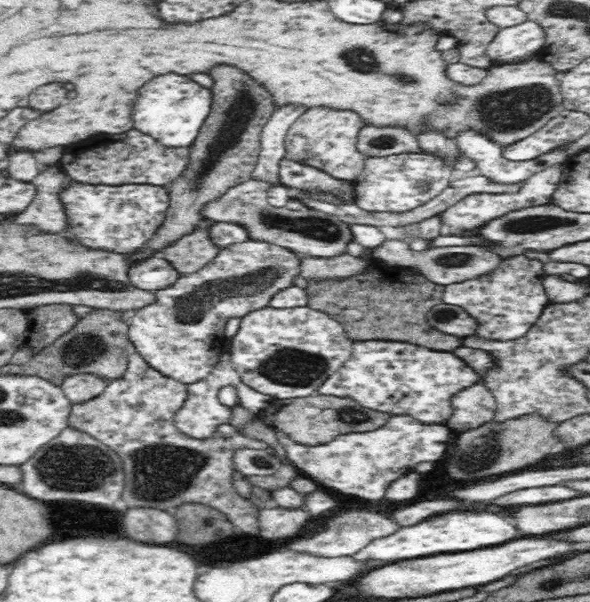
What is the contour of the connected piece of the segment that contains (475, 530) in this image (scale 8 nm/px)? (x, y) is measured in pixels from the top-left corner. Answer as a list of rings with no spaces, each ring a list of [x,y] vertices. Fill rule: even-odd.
[[[453,510],[453,512],[433,516],[425,522],[421,522],[421,524],[409,526],[409,528],[399,528],[389,536],[375,538],[365,548],[355,552],[351,558],[357,560],[357,562],[369,562],[369,560],[397,562],[397,560],[419,558],[419,554],[421,556],[433,556],[433,554],[447,554],[447,552],[463,552],[463,550],[497,546],[497,544],[509,542],[513,538],[517,538],[517,530],[513,530],[513,526],[497,514]]]

